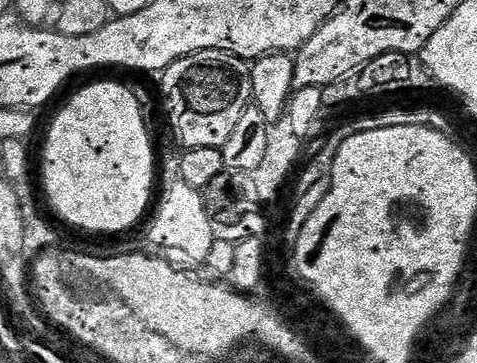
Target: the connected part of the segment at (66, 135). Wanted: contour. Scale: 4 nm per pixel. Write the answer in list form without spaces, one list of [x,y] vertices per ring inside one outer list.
[[[116,80],[88,84],[81,92],[74,93],[68,105],[53,118],[48,141],[44,144],[44,192],[53,210],[66,223],[88,232],[127,233],[132,230],[127,228],[145,219],[154,200],[152,183],[155,180],[156,152],[152,149],[152,136],[148,133],[139,98],[126,85]]]

